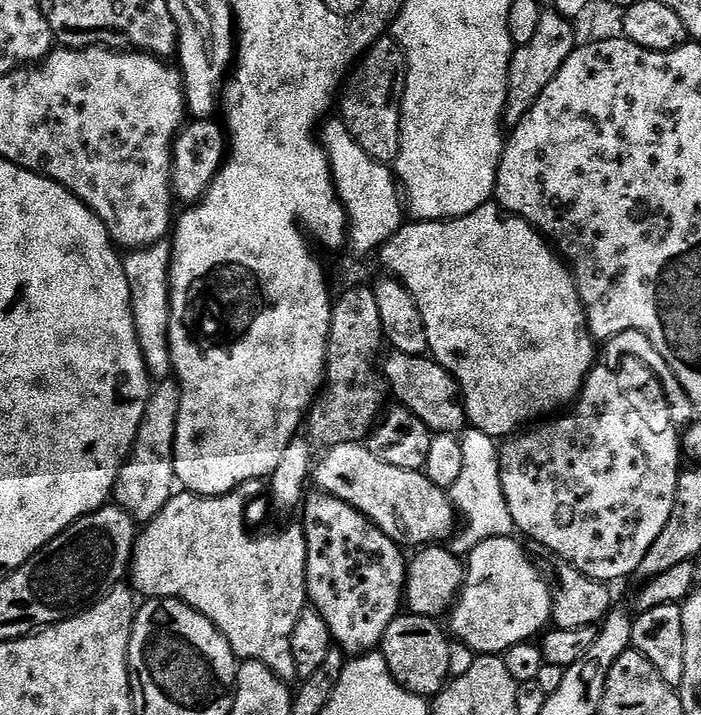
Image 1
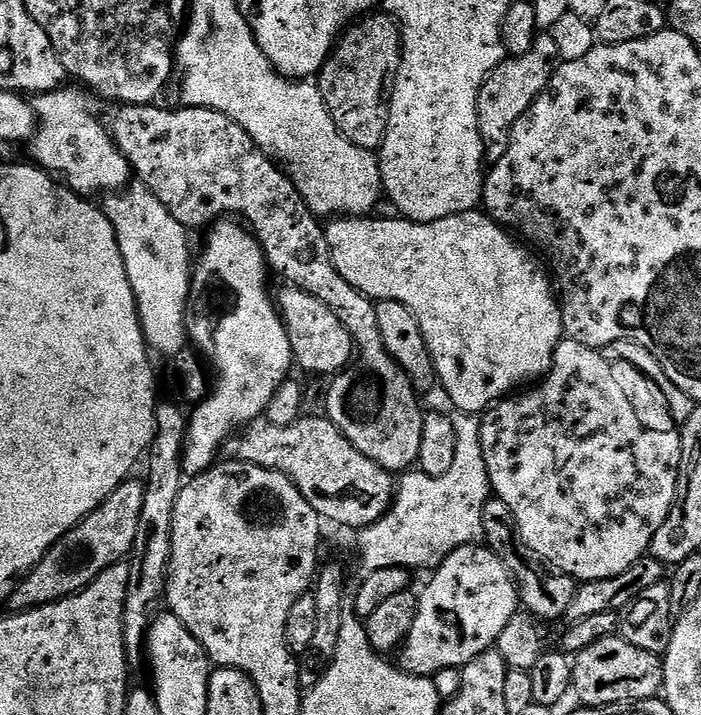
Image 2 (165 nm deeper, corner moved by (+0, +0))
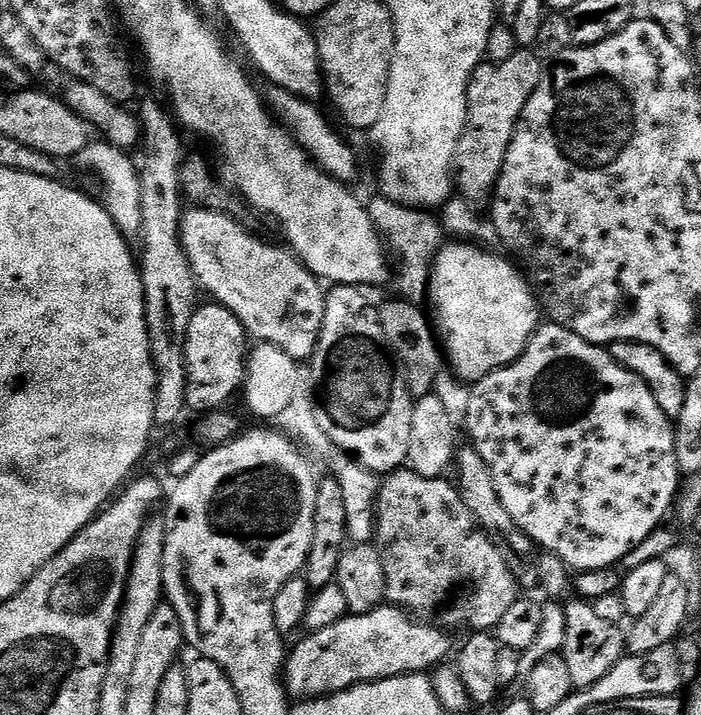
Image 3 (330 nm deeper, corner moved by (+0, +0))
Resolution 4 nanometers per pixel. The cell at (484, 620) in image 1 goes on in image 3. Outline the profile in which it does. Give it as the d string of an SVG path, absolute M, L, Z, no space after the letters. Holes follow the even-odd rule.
M383 604L374 611L350 614L332 626L321 628L293 652L291 649L286 660L286 680L294 692L296 687L300 698L323 698L347 692L358 684L422 674L445 661L450 652L447 636L445 631L418 621L403 608Z

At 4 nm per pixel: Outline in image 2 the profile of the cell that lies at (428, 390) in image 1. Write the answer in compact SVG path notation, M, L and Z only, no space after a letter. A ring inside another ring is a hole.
M284 286L280 296L278 292L278 307L280 316L288 331L292 354L297 365L300 364L308 372L316 376L331 378L344 371L354 359L354 345L350 330L342 326L338 314L326 306L318 298L314 298L301 288Z

